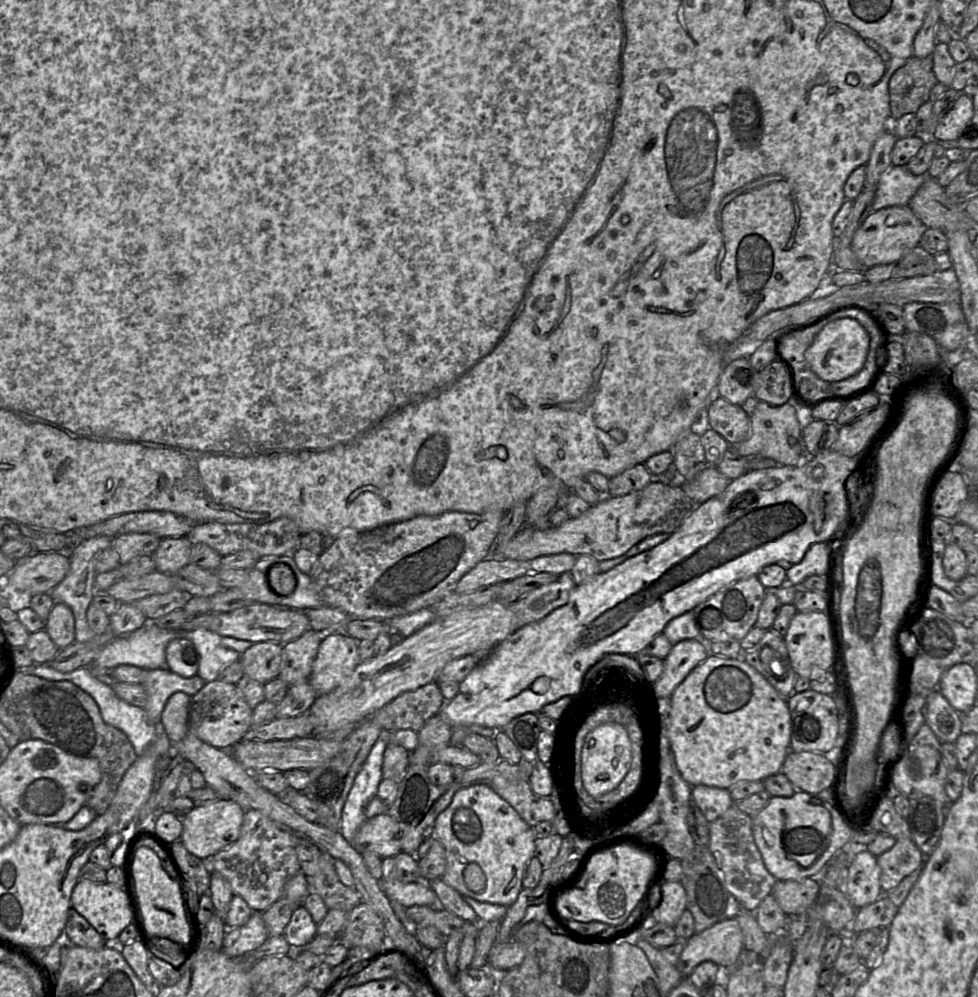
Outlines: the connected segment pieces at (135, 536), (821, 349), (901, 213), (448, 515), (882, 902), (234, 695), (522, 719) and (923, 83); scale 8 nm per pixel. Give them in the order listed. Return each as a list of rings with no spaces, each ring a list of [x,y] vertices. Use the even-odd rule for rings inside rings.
[[[125,533],[114,537],[111,547],[117,551],[120,563],[126,565],[135,557],[153,554],[161,540],[150,533]]]
[[[847,317],[829,321],[815,336],[805,351],[810,369],[828,383],[842,381],[856,375],[865,365],[870,346],[867,329],[857,320]]]
[[[909,205],[891,206],[872,211],[855,232],[851,248],[866,267],[898,263],[903,256],[919,245],[927,227],[914,214]]]
[[[450,511],[437,516],[417,516],[410,520],[384,525],[369,531],[343,532],[334,538],[329,547],[319,555],[318,565],[312,575],[324,605],[340,609],[352,618],[368,620],[374,618],[390,619],[417,612],[425,608],[432,608],[444,597],[454,593],[459,580],[479,562],[491,555],[498,534],[500,522],[506,511],[489,511],[481,514]]]
[[[883,894],[875,902],[856,911],[850,928],[853,933],[857,934],[865,930],[889,927],[898,908],[887,895]]]
[[[218,679],[207,682],[190,700],[188,729],[203,742],[219,749],[229,750],[244,739],[251,728],[253,709],[235,684]]]
[[[526,713],[515,717],[502,730],[518,747],[525,764],[533,764],[538,760],[537,741],[542,729],[537,713]]]
[[[912,55],[888,83],[891,121],[908,113],[915,114],[929,100],[930,91],[937,82],[932,55],[923,58]]]

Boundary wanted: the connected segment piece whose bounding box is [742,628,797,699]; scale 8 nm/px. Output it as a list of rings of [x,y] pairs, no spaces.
[[[772,628],[765,631],[759,643],[742,658],[757,670],[783,697],[788,699],[794,692],[797,674],[793,670],[784,637]]]

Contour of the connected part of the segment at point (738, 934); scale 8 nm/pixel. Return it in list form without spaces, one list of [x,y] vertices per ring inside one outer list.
[[[723,919],[684,942],[676,967],[684,978],[705,961],[716,963],[722,970],[730,969],[744,949],[743,933],[737,919]]]

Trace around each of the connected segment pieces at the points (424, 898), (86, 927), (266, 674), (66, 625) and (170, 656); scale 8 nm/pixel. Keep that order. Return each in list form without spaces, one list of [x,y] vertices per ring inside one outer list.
[[[399,879],[379,880],[380,889],[390,901],[399,902],[404,907],[411,906],[437,906],[437,895],[429,886],[427,879],[420,882],[404,883]]]
[[[73,907],[68,911],[63,940],[79,947],[99,950],[108,945],[98,931]]]
[[[272,641],[253,643],[240,659],[244,674],[265,685],[280,674],[283,644]]]
[[[55,602],[44,629],[59,649],[68,647],[75,642],[75,618],[69,606]]]
[[[187,638],[173,639],[166,648],[168,669],[182,677],[189,678],[198,673],[200,653]]]

